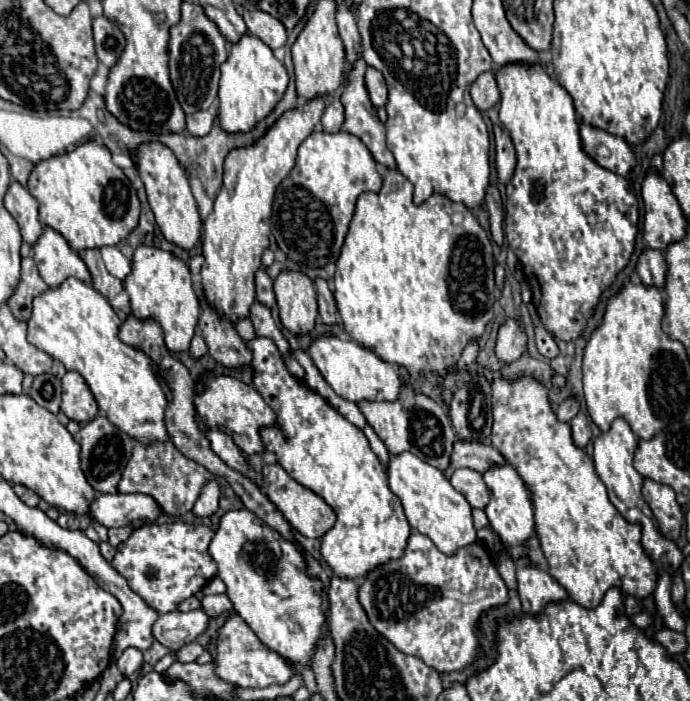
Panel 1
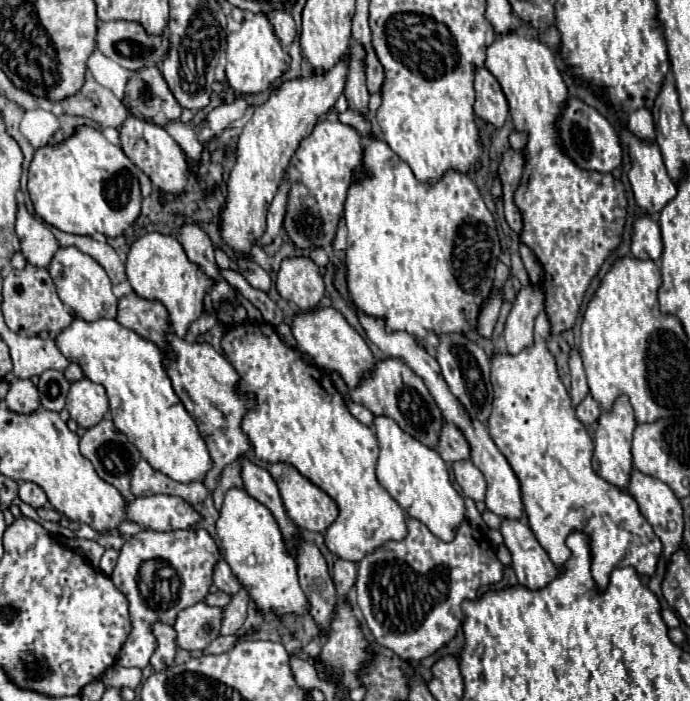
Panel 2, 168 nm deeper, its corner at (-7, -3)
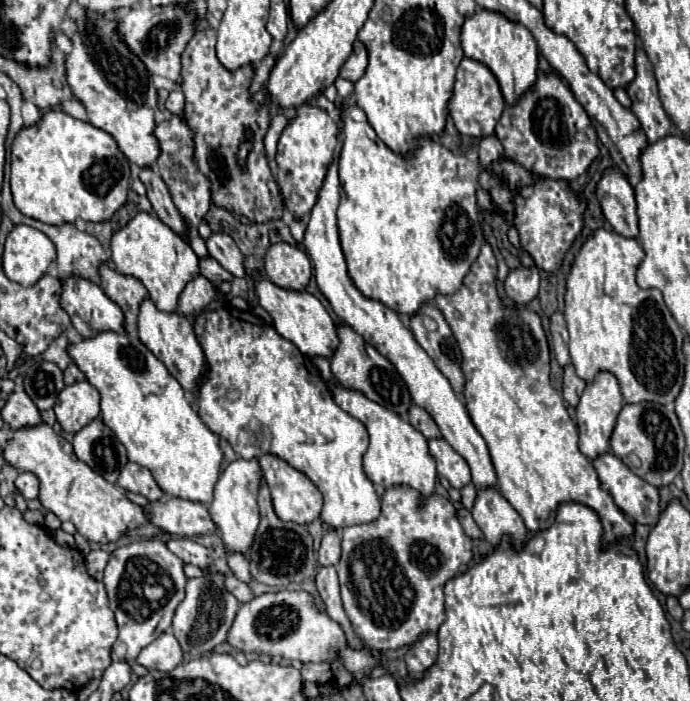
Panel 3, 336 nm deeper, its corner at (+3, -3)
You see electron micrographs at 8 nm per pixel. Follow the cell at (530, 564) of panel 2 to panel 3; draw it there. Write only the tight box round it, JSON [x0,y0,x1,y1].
[472,487,526,547]

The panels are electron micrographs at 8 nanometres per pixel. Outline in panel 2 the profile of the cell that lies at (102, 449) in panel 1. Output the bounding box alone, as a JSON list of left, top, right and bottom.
[80,419,140,501]

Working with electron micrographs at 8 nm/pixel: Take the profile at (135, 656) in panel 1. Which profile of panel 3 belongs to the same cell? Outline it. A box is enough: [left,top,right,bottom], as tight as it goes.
[104,541,184,661]

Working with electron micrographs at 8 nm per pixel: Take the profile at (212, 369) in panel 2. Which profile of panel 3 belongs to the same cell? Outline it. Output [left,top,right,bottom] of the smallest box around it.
[138,299,206,393]

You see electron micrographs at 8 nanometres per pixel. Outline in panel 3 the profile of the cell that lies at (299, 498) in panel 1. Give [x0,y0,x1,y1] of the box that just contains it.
[260,455,322,525]

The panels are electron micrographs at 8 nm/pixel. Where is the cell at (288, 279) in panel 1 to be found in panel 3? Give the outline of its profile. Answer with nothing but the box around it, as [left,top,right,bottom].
[264,241,312,291]

